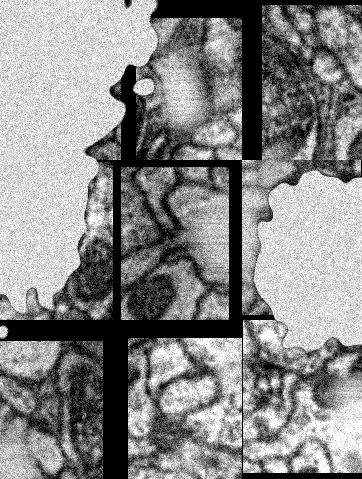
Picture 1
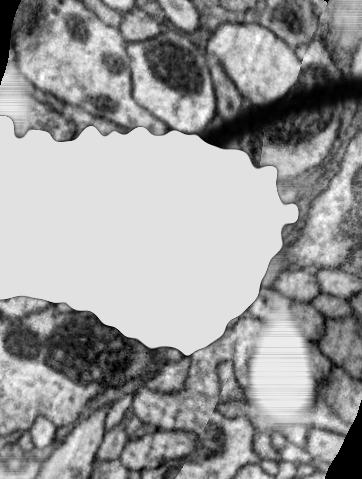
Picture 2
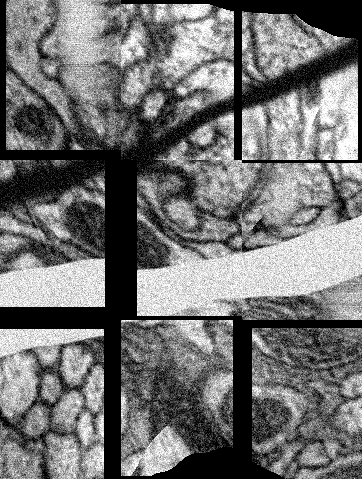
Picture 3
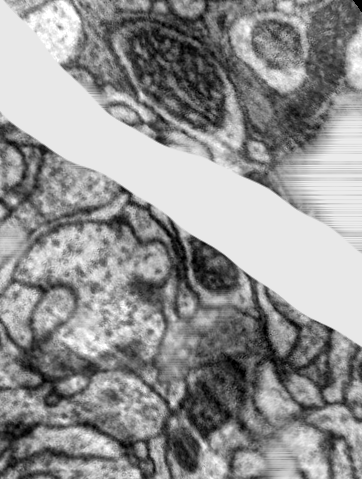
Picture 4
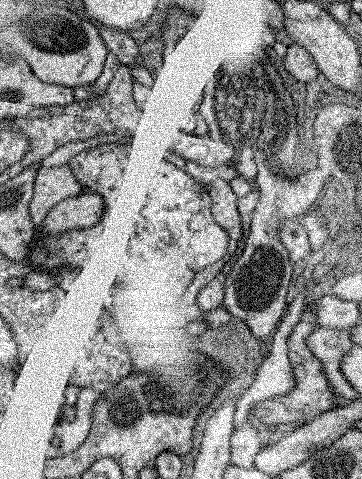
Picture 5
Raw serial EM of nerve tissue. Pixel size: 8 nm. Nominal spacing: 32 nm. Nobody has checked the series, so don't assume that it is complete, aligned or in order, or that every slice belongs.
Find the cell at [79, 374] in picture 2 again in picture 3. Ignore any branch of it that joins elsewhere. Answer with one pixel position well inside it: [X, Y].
[26, 129]

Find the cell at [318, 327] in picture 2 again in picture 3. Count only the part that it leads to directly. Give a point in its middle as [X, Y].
[63, 417]

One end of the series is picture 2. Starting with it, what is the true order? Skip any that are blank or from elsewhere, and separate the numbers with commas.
2, 1, 5, 4, 3

